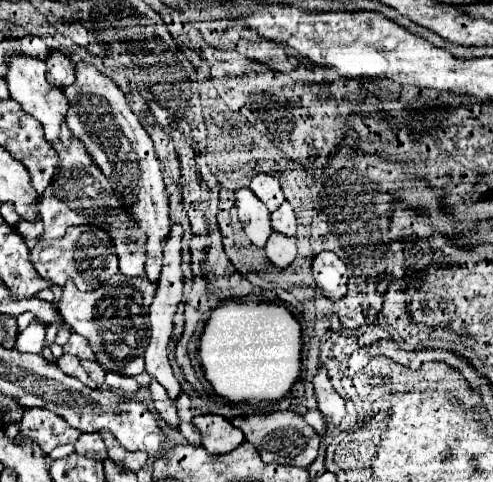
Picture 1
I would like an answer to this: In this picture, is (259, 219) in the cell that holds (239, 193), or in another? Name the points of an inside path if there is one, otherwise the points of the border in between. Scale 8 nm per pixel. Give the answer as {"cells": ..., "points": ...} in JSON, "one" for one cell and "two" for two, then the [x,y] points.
{"cells":"one","points":[[249,206]]}

